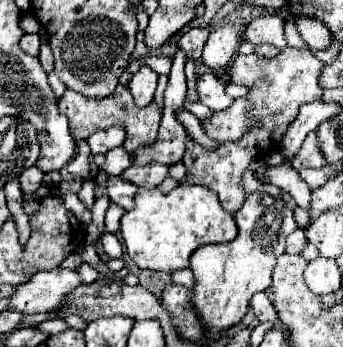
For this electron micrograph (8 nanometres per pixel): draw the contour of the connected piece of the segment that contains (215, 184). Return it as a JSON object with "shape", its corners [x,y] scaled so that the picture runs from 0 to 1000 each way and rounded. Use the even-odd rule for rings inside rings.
{"shape":[[[834,133],[805,167],[781,173],[752,156],[706,161],[694,156],[671,190],[671,236],[694,248],[717,248],[723,271],[717,282],[735,294],[735,340],[741,340],[741,375],[711,380],[700,403],[688,409],[653,409],[630,432],[606,432],[566,409],[542,386],[542,438],[531,455],[531,473],[542,478],[542,519],[525,519],[519,530],[583,530],[612,548],[624,548],[641,571],[641,588],[659,611],[688,617],[700,594],[711,588],[717,553],[706,542],[706,507],[723,490],[723,473],[735,461],[776,461],[776,444],[816,432],[816,398],[828,398],[840,363],[863,346],[875,300],[927,288],[939,277],[927,225],[945,184],[915,161],[915,150],[892,133],[880,144]]]}

